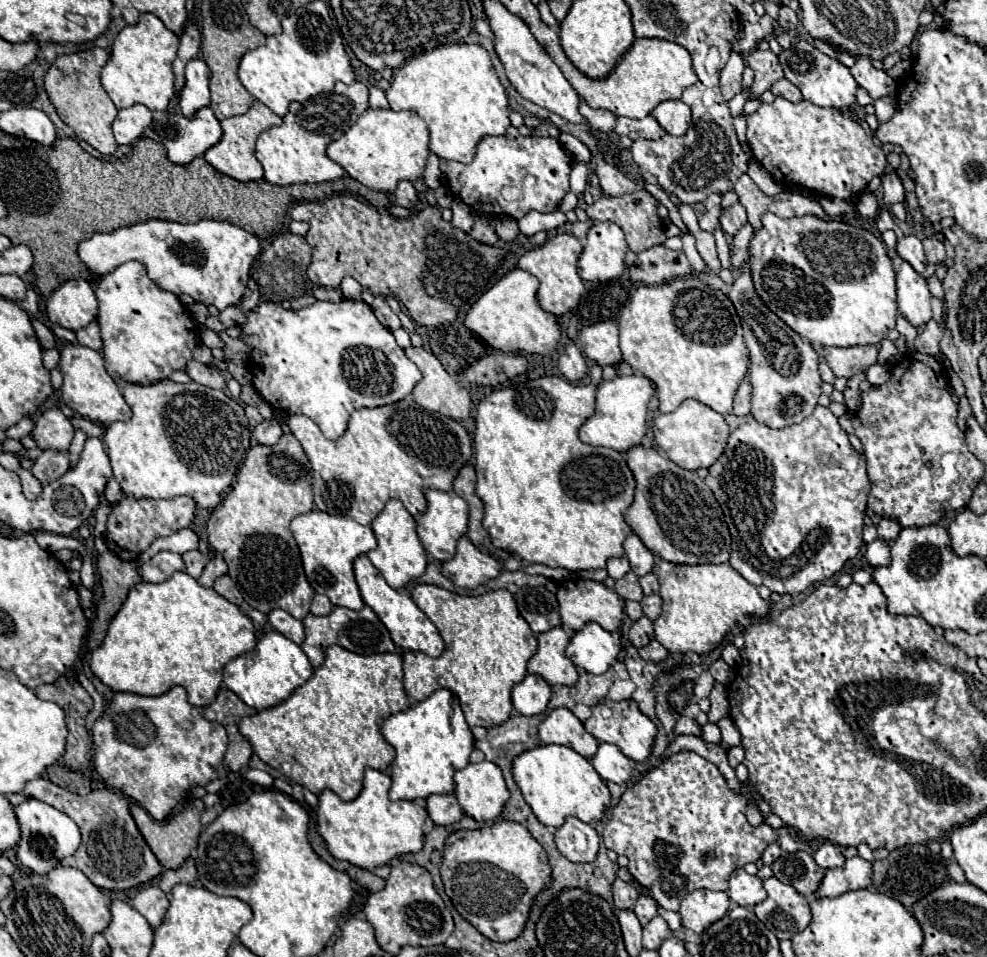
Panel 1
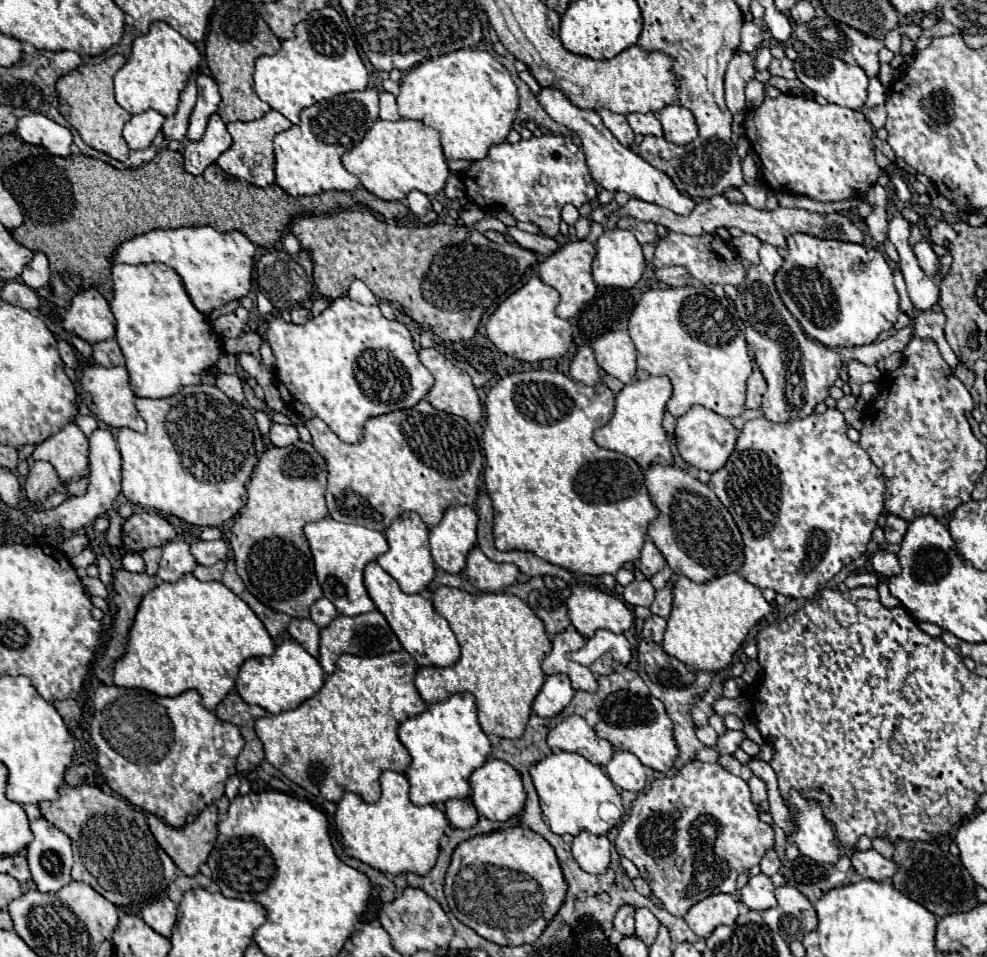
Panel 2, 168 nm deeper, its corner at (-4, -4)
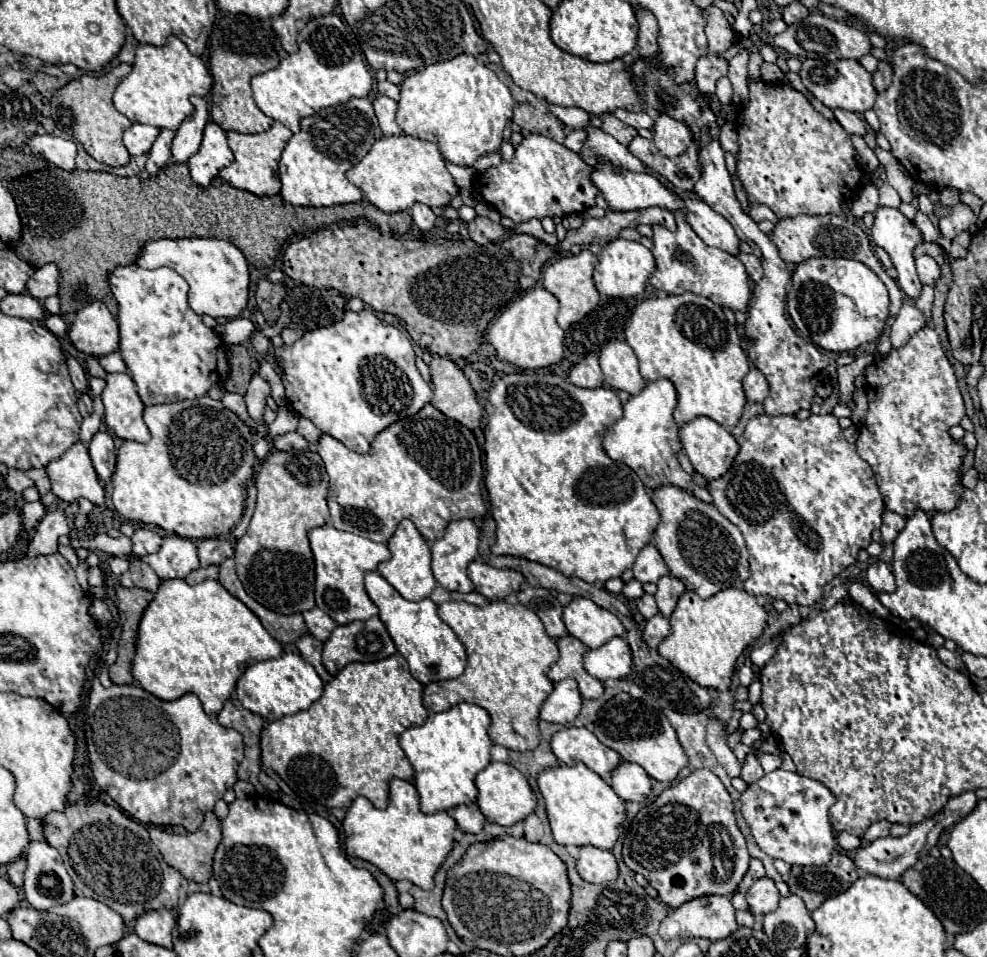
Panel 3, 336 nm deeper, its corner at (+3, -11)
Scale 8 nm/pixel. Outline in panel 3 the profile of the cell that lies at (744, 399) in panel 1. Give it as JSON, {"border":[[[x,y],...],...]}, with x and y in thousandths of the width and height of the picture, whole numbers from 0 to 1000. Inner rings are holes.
{"border":[[[766,383],[760,386],[760,390],[754,394],[752,400],[758,421],[772,421],[778,415],[778,398]]]}

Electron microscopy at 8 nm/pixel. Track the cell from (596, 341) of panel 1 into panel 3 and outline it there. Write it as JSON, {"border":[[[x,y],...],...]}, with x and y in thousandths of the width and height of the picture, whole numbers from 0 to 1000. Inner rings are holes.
{"border":[[[618,356],[610,363],[608,371],[608,386],[612,390],[612,400],[620,406],[636,409],[644,413],[655,398],[646,390],[646,375],[642,367],[630,356]]]}

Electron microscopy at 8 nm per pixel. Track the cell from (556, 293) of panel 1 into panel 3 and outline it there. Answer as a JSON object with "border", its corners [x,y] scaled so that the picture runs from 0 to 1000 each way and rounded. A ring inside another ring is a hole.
{"border":[[[590,260],[586,266],[571,266],[551,281],[549,296],[567,315],[567,325],[565,325],[563,335],[569,344],[575,344],[580,338],[588,335],[592,329],[596,329],[606,319],[608,308],[600,294],[600,283],[602,283],[604,273],[606,273],[604,266],[600,266],[596,260]]]}

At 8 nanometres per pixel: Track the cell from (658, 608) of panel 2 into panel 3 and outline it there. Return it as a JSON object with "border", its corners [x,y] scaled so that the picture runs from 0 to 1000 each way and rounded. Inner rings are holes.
{"border":[[[673,601],[673,603],[669,603],[667,605],[667,618],[665,618],[665,632],[667,632],[667,636],[669,636],[669,643],[671,645],[679,645],[681,643],[681,638],[683,638],[683,634],[685,634],[685,628],[687,628],[687,624],[695,618],[695,613],[693,613],[693,609],[689,607],[689,605],[685,605],[685,603],[681,603],[681,601]]]}

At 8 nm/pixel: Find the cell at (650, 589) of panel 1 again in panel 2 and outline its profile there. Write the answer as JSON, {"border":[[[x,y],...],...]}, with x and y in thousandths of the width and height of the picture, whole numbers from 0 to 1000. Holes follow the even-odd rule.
{"border":[[[674,591],[674,594],[672,594],[672,596],[668,596],[666,600],[662,600],[662,602],[658,604],[658,608],[662,610],[662,614],[664,614],[664,617],[668,617],[668,614],[672,614],[672,612],[678,608],[680,600],[682,600],[682,598],[680,598],[680,594],[678,594],[678,591]]]}

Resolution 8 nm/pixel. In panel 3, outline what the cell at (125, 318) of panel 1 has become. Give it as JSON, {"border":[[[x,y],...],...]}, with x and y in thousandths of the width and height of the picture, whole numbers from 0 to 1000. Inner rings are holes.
{"border":[[[140,277],[118,279],[111,287],[111,302],[120,315],[122,342],[122,371],[130,383],[130,392],[138,400],[138,409],[146,423],[178,421],[182,417],[199,417],[209,413],[217,400],[231,396],[231,373],[223,352],[205,338],[190,319],[190,296],[170,279],[144,281]]]}

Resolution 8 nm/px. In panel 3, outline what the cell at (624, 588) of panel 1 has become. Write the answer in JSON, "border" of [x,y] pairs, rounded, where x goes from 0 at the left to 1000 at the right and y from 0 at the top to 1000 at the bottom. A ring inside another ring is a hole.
{"border":[[[650,622],[648,626],[644,626],[644,636],[652,643],[652,647],[659,647],[663,643],[667,643],[667,634],[665,634],[665,628],[661,622]]]}

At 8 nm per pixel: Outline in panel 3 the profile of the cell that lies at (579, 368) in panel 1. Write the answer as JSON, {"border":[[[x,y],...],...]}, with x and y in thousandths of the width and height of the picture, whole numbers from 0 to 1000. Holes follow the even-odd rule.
{"border":[[[594,371],[586,381],[580,383],[575,396],[592,406],[604,406],[610,404],[610,388],[606,381],[606,373],[604,371]]]}

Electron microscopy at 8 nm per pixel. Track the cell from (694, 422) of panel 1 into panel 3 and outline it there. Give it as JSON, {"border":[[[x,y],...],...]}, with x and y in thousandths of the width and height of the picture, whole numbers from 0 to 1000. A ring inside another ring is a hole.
{"border":[[[705,436],[689,446],[689,461],[703,492],[715,501],[732,498],[748,473],[746,459],[719,436]]]}

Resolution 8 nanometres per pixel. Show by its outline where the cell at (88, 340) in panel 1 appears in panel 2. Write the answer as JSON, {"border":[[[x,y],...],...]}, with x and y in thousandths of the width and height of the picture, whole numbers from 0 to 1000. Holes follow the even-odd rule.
{"border":[[[110,353],[110,355],[94,359],[94,378],[104,382],[104,385],[127,382],[127,372],[123,370],[123,364],[121,364],[119,355]]]}

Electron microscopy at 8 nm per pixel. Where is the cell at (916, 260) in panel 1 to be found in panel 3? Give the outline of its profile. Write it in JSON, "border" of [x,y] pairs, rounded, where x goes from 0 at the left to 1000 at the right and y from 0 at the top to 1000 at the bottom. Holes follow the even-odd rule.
{"border":[[[934,266],[934,269],[928,269],[928,283],[930,283],[930,289],[934,294],[934,298],[948,298],[948,294],[952,292],[952,277],[940,269],[940,266]]]}

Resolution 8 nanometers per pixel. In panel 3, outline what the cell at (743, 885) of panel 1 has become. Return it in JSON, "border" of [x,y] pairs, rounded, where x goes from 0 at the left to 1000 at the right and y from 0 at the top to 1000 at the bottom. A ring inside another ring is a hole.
{"border":[[[772,916],[760,927],[760,931],[756,935],[756,941],[758,941],[758,948],[760,948],[762,956],[776,956],[780,952],[786,952],[788,941],[790,941],[790,933],[784,927],[782,918]]]}

